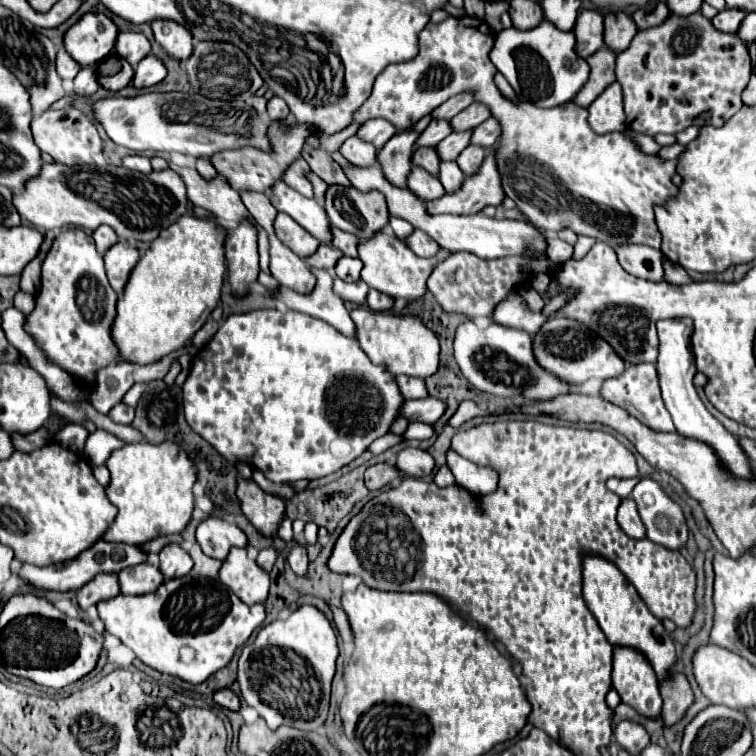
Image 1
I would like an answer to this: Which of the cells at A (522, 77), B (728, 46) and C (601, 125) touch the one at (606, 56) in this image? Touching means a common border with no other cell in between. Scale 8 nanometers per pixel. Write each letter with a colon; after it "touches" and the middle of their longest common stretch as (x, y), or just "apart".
A: touches (585, 82)
B: touches (614, 68)
C: touches (600, 93)

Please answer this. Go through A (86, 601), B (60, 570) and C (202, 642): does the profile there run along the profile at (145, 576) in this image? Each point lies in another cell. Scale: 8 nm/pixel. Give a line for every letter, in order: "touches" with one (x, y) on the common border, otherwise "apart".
A: touches (118, 584)
B: touches (134, 565)
C: touches (144, 593)

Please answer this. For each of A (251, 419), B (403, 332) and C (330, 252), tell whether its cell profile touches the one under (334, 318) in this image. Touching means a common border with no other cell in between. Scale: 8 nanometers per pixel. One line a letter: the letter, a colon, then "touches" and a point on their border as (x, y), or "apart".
A: touches (317, 318)
B: touches (353, 322)
C: touches (317, 267)

